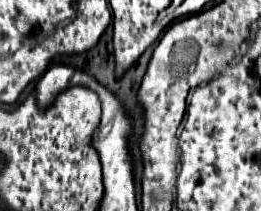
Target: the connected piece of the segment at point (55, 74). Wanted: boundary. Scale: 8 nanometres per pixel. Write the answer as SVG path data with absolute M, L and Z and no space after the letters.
M66 65L50 67L36 83L36 103L40 103L40 107L52 107L52 99L60 95L60 91L66 91L72 85L80 85L72 83L72 77L72 69Z

